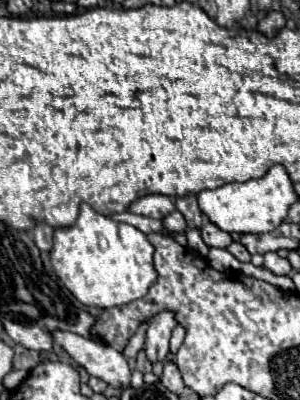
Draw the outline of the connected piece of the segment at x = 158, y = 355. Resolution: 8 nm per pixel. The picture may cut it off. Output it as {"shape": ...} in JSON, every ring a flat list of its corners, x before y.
{"shape":[[161,312,151,320,151,324,147,328,147,336,145,336,145,354,151,364,163,362,167,358,169,338,171,338,171,330,175,326,177,326,177,322,171,312]]}

